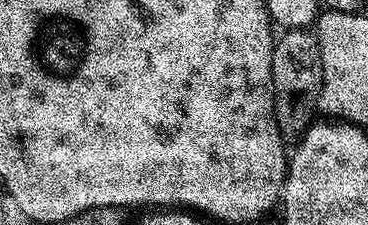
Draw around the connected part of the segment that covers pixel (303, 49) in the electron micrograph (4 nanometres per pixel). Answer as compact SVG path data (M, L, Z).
M286 29L281 34L277 36L272 53L274 116L283 140L298 141L315 122L318 111L318 94L322 88L320 45L317 34L306 29Z

